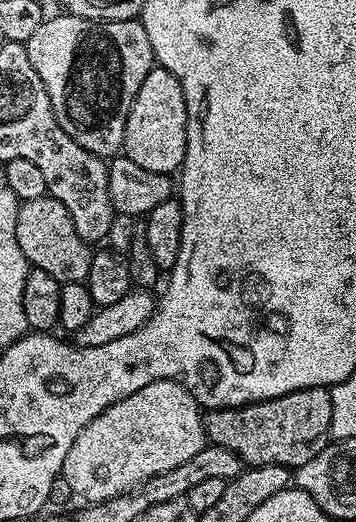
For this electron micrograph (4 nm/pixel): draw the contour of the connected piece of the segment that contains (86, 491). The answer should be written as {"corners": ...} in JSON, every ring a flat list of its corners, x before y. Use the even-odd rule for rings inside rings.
{"corners":[[155,381,142,387,142,391,106,407,102,415,95,417,80,432,78,439,74,439,74,447,70,447,70,455,66,455,62,475,66,483,70,483,73,494,77,498,85,497,85,502,114,499,123,493,133,492,146,479,186,463,186,459,202,451,205,443,204,413,194,395,190,395,190,391,176,381]]}

